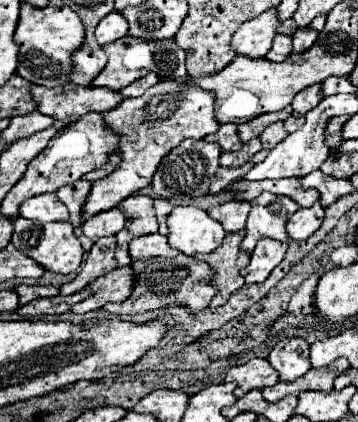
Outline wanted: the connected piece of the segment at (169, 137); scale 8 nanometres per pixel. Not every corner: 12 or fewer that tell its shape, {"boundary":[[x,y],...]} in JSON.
{"boundary":[[176,81],[106,111],[122,163],[84,219],[146,187],[182,139],[220,127],[214,95]]}

